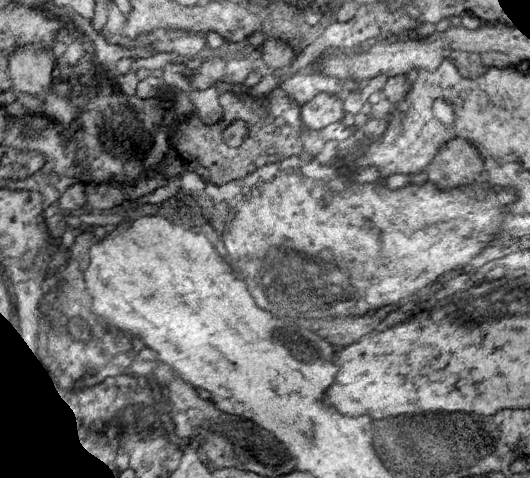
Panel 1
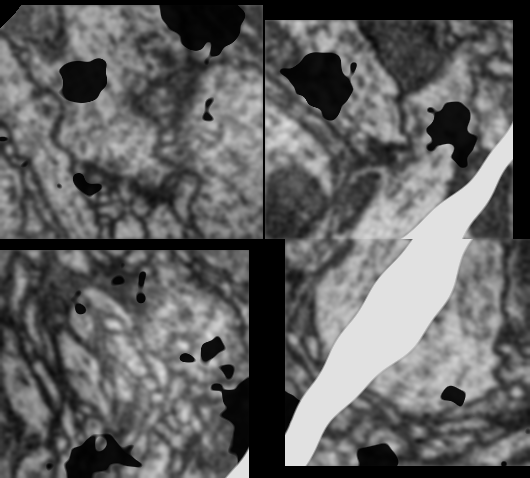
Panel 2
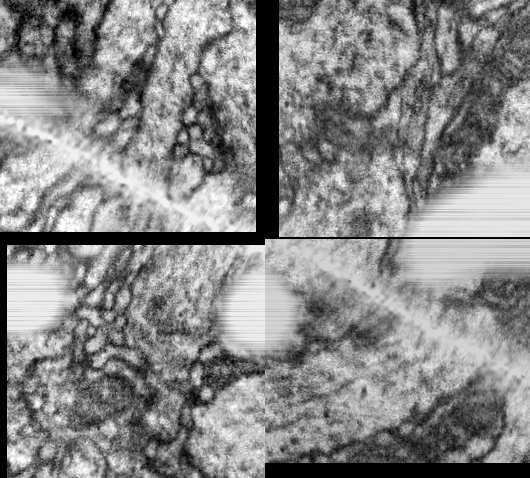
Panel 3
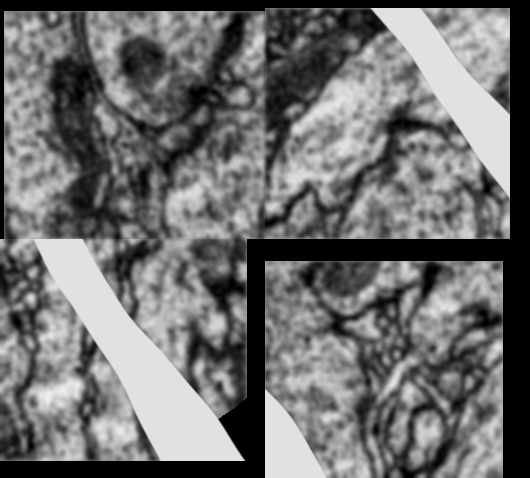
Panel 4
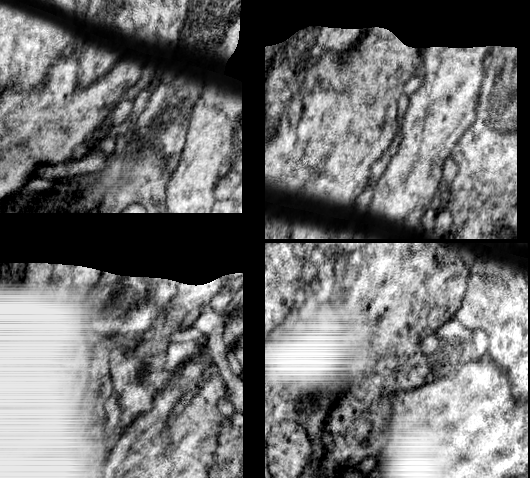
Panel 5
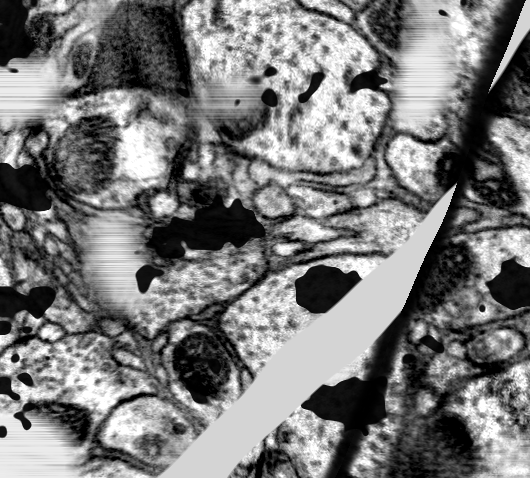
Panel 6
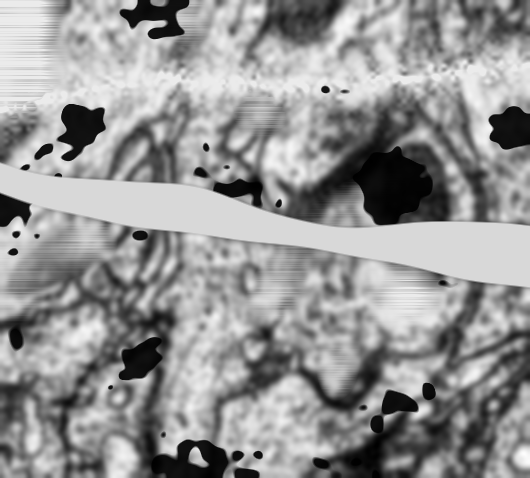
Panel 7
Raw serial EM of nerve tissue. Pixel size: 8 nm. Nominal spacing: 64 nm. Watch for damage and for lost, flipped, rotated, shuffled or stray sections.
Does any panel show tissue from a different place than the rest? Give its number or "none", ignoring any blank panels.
6

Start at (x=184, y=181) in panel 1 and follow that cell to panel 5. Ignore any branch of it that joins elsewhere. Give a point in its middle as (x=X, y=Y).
(x=451, y=330)

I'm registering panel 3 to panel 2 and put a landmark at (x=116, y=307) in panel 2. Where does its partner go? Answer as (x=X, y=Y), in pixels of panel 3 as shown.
(x=144, y=227)

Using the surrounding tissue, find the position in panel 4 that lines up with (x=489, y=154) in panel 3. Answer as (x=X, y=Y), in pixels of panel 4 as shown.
(x=60, y=173)

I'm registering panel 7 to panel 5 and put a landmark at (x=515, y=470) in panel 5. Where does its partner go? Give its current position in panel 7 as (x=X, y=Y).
(x=336, y=450)

